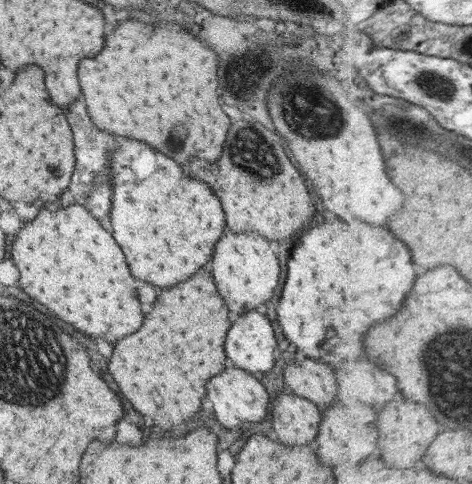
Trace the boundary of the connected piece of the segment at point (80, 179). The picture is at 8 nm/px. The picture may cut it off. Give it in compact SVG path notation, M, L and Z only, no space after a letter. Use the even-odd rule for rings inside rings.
M76 100L70 104L66 110L62 110L70 130L74 134L74 156L76 156L76 166L70 178L68 188L60 194L60 206L70 206L70 204L80 204L90 210L90 214L98 222L108 222L108 210L110 210L110 172L106 168L108 162L108 150L112 148L112 138L102 134L100 130L94 128L94 124L86 116L86 106L82 100Z

